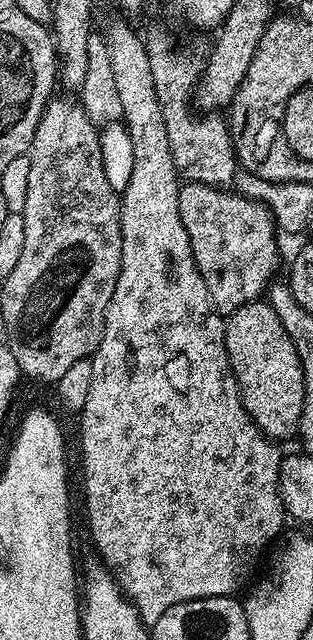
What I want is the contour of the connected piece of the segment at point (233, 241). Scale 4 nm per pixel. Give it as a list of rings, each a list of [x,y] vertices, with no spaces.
[[[195,181],[185,182],[179,188],[178,198],[180,219],[184,223],[184,231],[188,231],[194,262],[208,287],[208,295],[212,299],[214,310],[229,315],[244,307],[244,303],[259,300],[275,280],[274,272],[278,269],[279,234],[276,232],[276,224],[270,210],[261,202],[244,197],[229,188]]]

